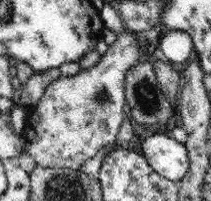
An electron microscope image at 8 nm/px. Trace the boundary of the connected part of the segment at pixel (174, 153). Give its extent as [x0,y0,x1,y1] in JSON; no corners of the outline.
[139,133,190,184]

